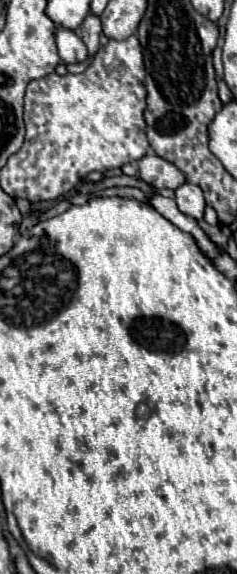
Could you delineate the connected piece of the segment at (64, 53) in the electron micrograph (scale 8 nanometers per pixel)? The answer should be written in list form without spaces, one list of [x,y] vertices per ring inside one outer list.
[[[62,26],[56,28],[56,46],[58,46],[58,54],[64,64],[84,62],[88,56],[88,50],[86,50],[86,44],[82,42],[82,38],[76,32],[66,30]]]

